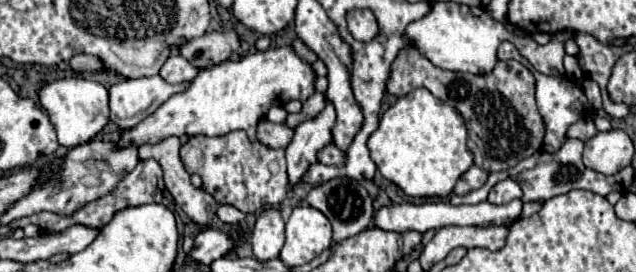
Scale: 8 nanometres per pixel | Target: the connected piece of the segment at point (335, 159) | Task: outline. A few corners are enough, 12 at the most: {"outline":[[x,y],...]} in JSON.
{"outline":[[335,144],[319,152],[319,162],[339,168],[345,164],[345,152]]}

